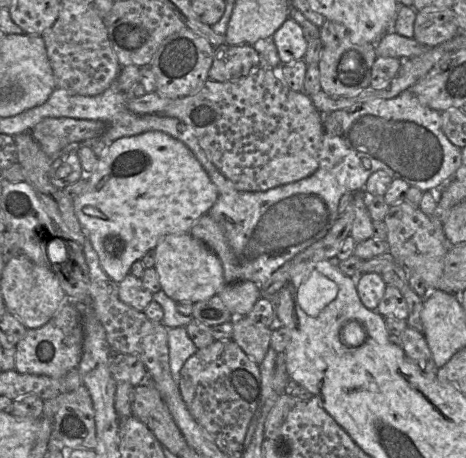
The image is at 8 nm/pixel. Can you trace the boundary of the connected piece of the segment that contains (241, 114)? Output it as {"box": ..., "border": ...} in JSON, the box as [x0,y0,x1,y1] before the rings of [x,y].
{"box":[155,65,323,191],"border":[[[261,65],[248,76],[237,80],[217,82],[208,79],[197,93],[177,98],[163,112],[155,114],[163,114],[168,117],[177,118],[188,126],[191,126],[194,129],[201,147],[211,162],[233,183],[236,189],[241,191],[266,191],[281,185],[290,184],[311,176],[319,166],[319,151],[323,137],[322,114],[315,108],[309,95],[304,91],[296,92],[290,89],[279,75],[277,69],[272,69],[265,65]]]}

